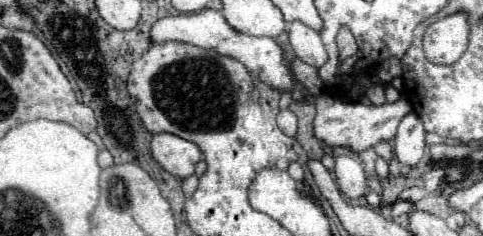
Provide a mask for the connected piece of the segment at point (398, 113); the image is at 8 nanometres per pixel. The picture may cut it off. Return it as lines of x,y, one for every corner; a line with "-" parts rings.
335,95
317,97
317,117
315,117
315,137
325,141
329,147
345,147
351,151
365,151
375,147
379,141
391,141
397,133
397,127
405,115
413,109
405,97
397,103
383,105
363,105
363,103
347,103

